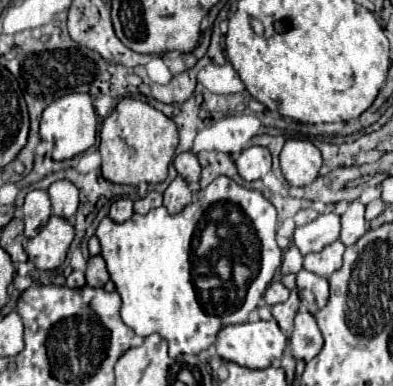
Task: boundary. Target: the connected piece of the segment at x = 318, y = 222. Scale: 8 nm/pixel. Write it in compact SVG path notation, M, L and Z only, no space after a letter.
M323 213L311 223L297 227L293 235L293 243L299 247L303 255L315 253L337 241L339 231L341 231L341 217L337 213Z

